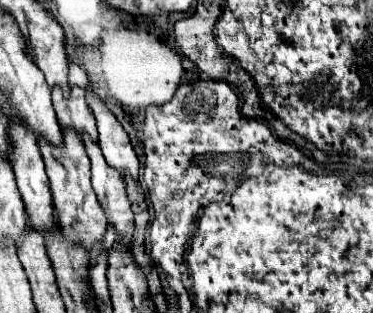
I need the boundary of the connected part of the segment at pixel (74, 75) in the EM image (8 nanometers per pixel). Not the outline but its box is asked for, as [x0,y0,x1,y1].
[69,61,91,91]

